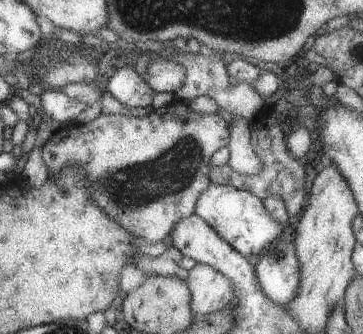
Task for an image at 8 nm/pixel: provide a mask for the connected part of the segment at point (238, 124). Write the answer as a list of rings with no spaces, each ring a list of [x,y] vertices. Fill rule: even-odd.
[[[231,116],[230,120],[230,158],[228,168],[239,175],[255,175],[262,170],[261,160],[251,145],[251,126],[240,117]]]

